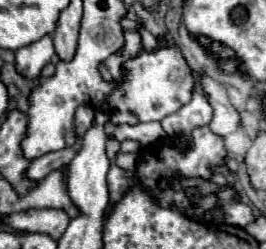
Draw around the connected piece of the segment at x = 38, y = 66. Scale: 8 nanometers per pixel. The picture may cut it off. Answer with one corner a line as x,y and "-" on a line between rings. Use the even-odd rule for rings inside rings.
42,36
40,40
16,50
16,70
26,78
36,78
46,62
54,56
52,36

